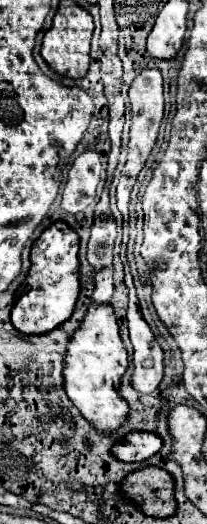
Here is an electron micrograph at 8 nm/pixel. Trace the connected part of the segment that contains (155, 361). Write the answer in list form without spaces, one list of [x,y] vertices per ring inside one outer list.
[[[128,263],[124,265],[124,273],[126,273],[126,287],[130,291],[126,319],[128,319],[128,329],[130,329],[130,341],[134,345],[132,387],[140,393],[152,393],[158,389],[158,385],[164,377],[164,361],[162,361],[164,353],[162,353],[154,333],[150,331],[148,323],[142,319]]]

